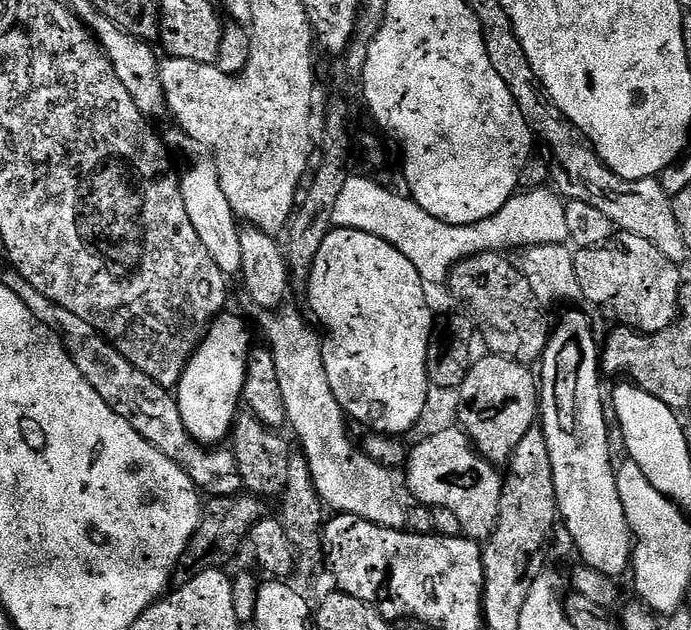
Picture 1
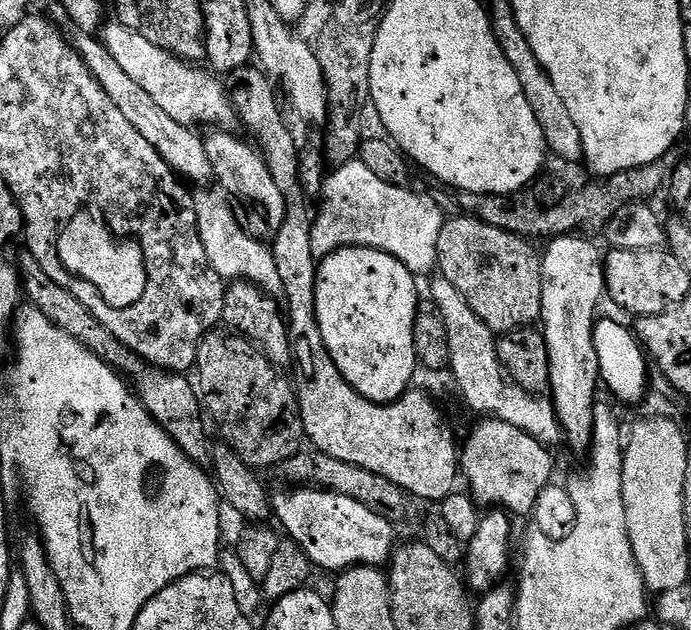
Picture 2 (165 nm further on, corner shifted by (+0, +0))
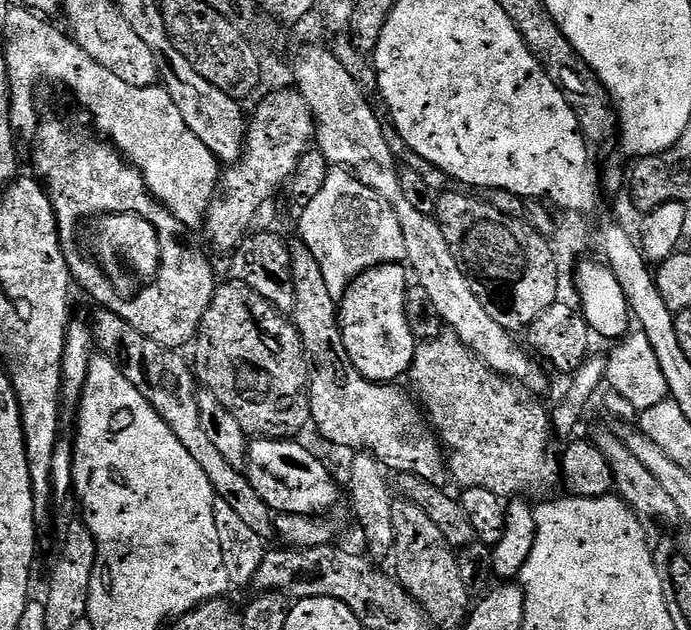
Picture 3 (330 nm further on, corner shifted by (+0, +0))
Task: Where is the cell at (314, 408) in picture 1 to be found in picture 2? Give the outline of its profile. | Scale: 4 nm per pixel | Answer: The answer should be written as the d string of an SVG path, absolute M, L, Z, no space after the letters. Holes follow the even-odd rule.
M227 199L224 200L208 200L196 209L196 228L200 231L200 241L210 266L225 282L247 281L257 284L268 295L279 297L284 287L271 247L254 239L244 227L237 209Z

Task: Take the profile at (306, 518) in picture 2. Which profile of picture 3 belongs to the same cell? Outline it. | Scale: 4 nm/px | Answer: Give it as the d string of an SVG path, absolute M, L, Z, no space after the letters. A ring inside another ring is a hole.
M290 438L261 441L262 448L249 447L247 454L246 477L258 495L269 505L273 513L316 516L328 514L336 504L340 492L328 473L328 468L311 452Z

